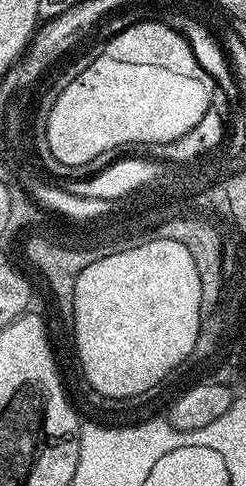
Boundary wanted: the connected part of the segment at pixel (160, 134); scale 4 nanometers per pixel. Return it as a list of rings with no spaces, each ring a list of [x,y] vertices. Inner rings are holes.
[[[98,55],[86,67],[83,75],[75,75],[75,79],[63,87],[63,95],[59,95],[59,99],[55,99],[55,107],[51,107],[51,115],[47,119],[49,154],[59,159],[59,163],[77,167],[112,149],[120,150],[122,147],[139,144],[171,143],[187,135],[209,110],[211,89],[199,79],[187,78],[164,67],[152,66],[151,63],[122,63],[121,60]]]

